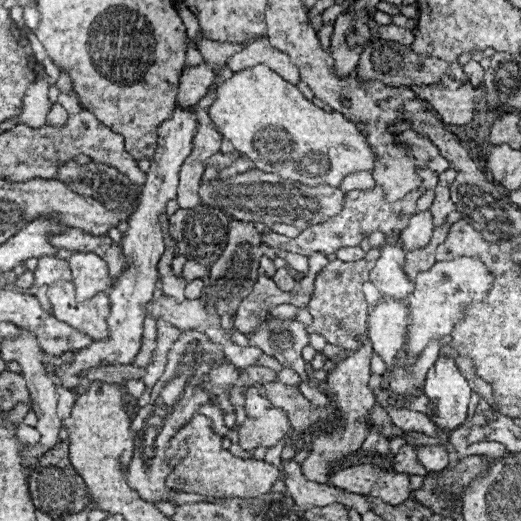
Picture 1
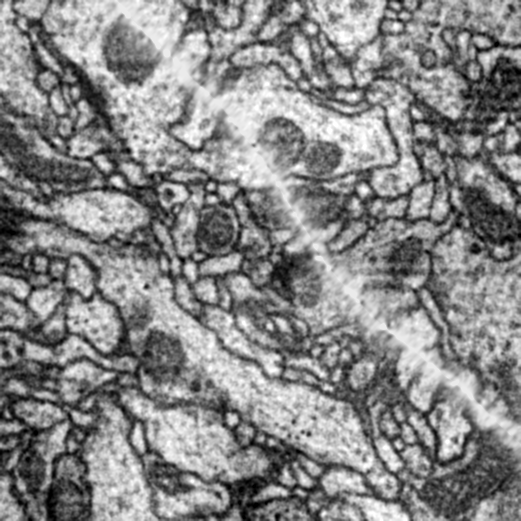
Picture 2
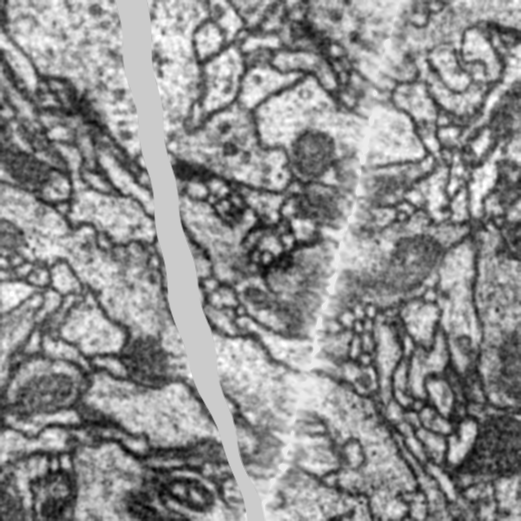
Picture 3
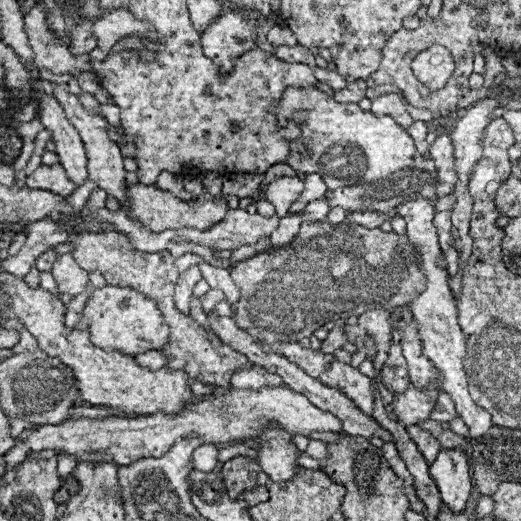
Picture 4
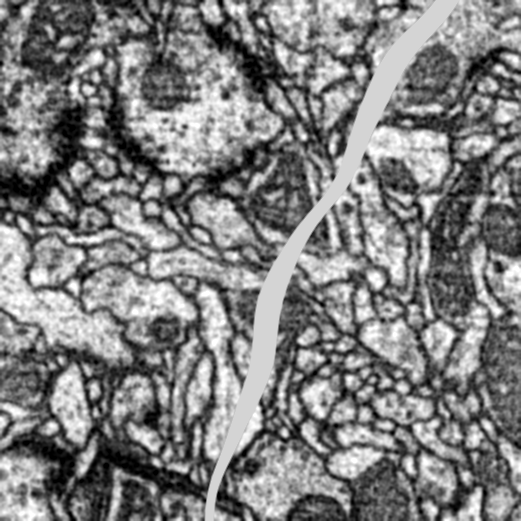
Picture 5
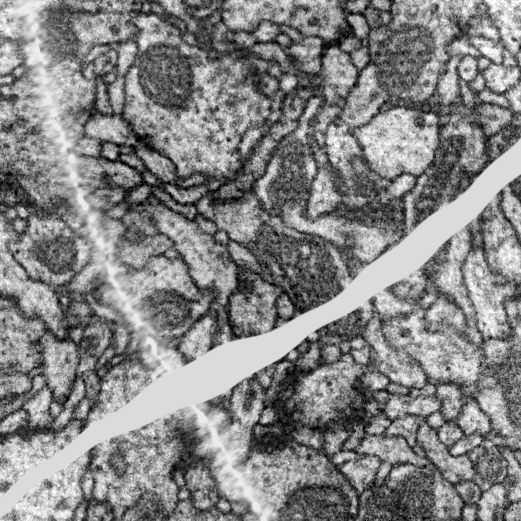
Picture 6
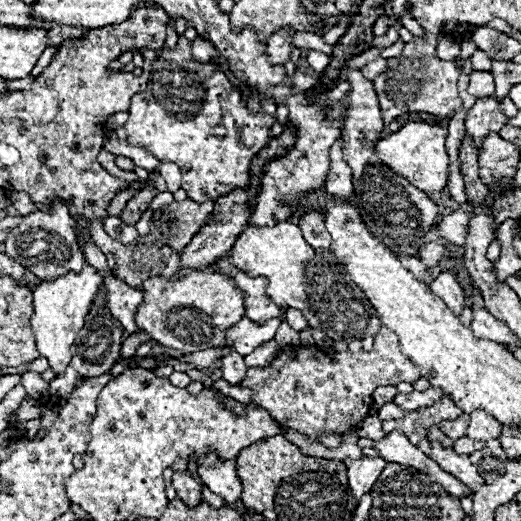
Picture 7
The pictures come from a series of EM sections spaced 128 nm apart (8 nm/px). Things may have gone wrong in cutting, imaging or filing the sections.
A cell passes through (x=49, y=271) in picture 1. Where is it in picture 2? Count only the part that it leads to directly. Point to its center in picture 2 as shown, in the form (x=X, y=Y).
(x=43, y=302)

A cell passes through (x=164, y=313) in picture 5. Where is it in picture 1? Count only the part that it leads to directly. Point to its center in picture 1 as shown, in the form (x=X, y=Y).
(x=90, y=317)

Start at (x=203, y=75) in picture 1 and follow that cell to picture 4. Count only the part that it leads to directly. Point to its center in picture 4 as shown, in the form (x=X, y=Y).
(x=204, y=10)

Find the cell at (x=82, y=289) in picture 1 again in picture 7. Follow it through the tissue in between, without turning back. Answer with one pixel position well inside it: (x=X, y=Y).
(x=46, y=243)

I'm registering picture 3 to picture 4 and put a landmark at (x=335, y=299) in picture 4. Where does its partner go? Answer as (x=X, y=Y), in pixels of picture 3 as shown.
(x=356, y=288)

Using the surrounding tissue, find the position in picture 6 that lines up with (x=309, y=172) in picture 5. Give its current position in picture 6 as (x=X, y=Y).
(x=304, y=157)

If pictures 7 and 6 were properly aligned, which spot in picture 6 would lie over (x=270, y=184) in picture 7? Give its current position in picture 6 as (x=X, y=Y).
(x=260, y=169)

